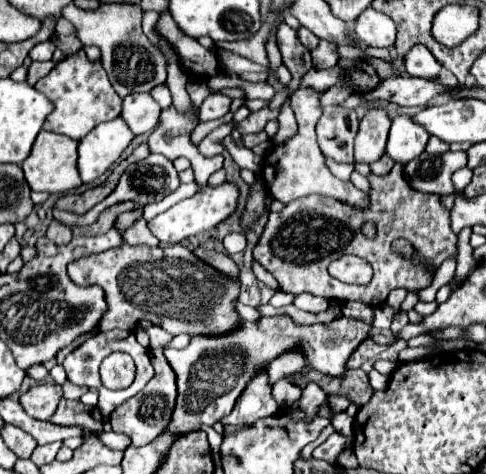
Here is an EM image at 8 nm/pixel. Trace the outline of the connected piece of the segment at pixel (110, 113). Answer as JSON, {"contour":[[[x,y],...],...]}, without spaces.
{"contour":[[[78,50],[76,54],[64,58],[58,62],[48,76],[40,78],[34,86],[38,92],[42,92],[52,104],[54,110],[48,114],[44,122],[44,130],[64,134],[72,140],[82,140],[94,126],[114,120],[120,116],[120,96],[112,88],[104,68],[100,62],[90,62],[86,58],[84,50]]]}

